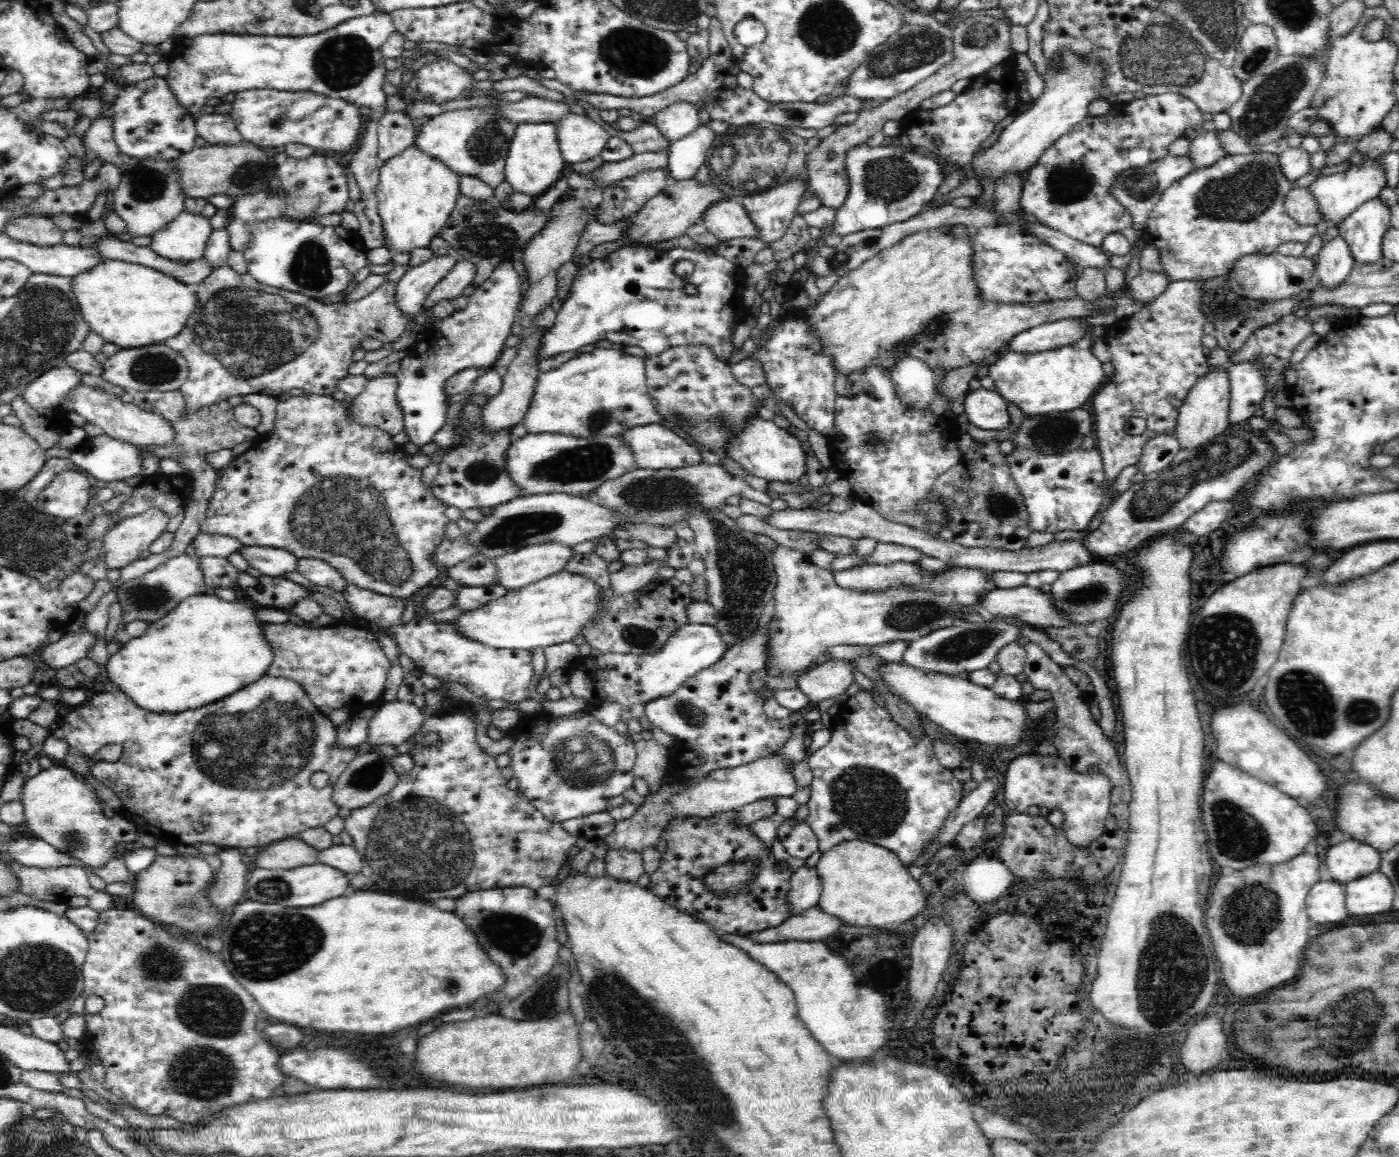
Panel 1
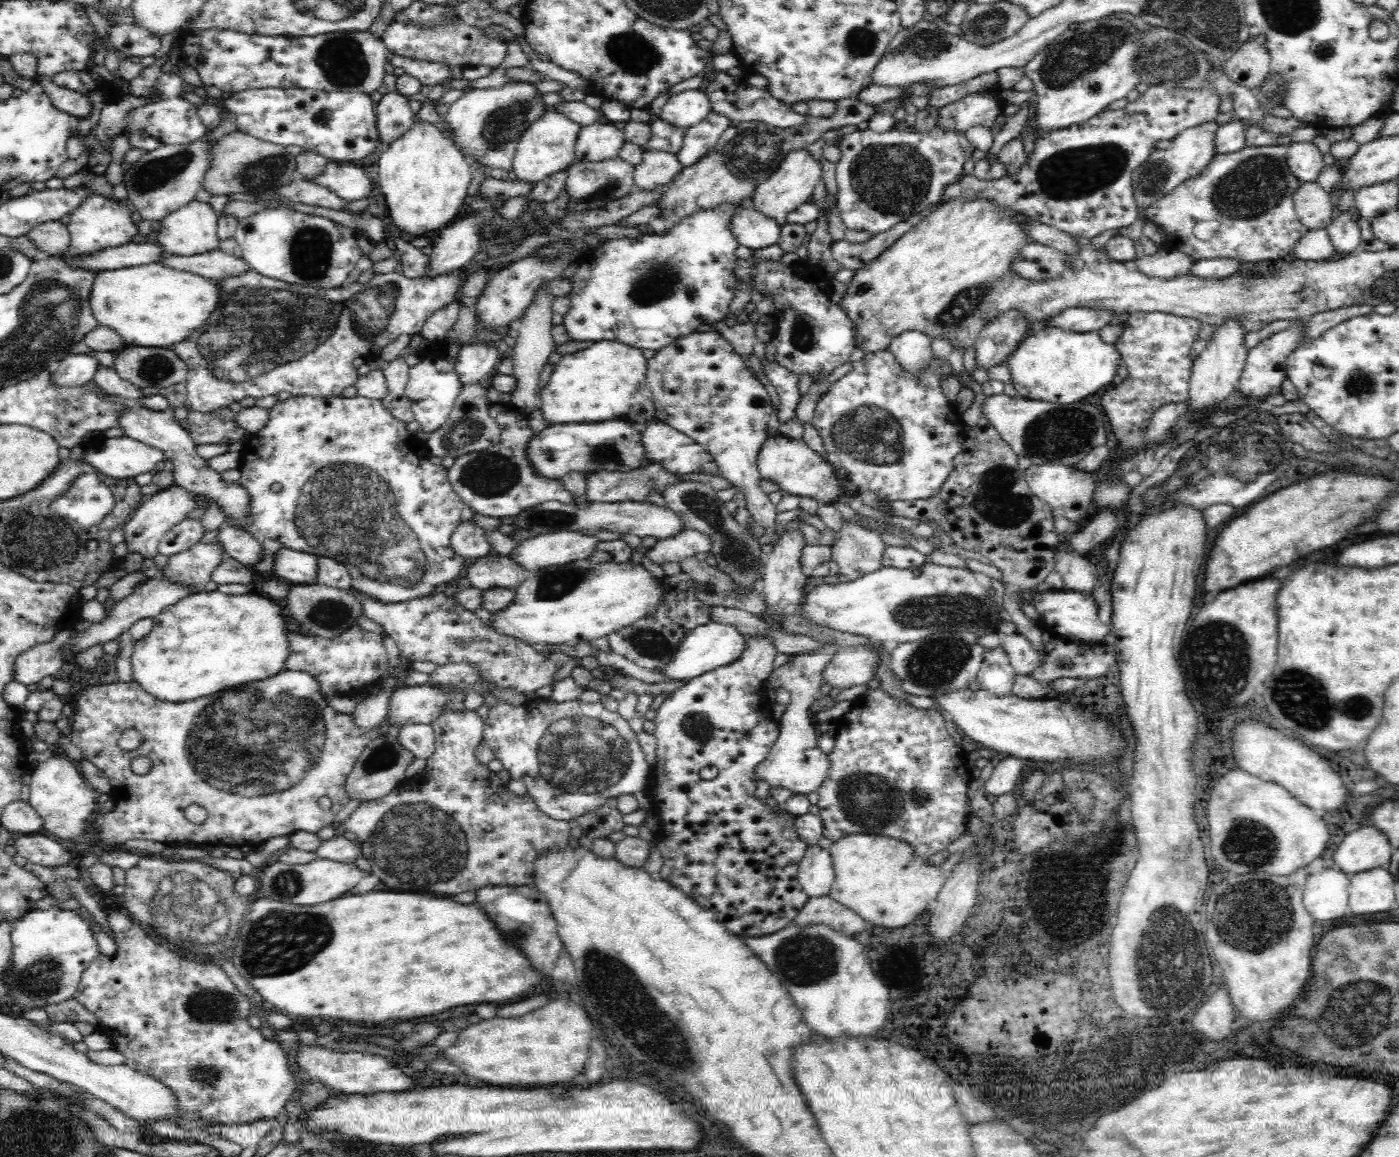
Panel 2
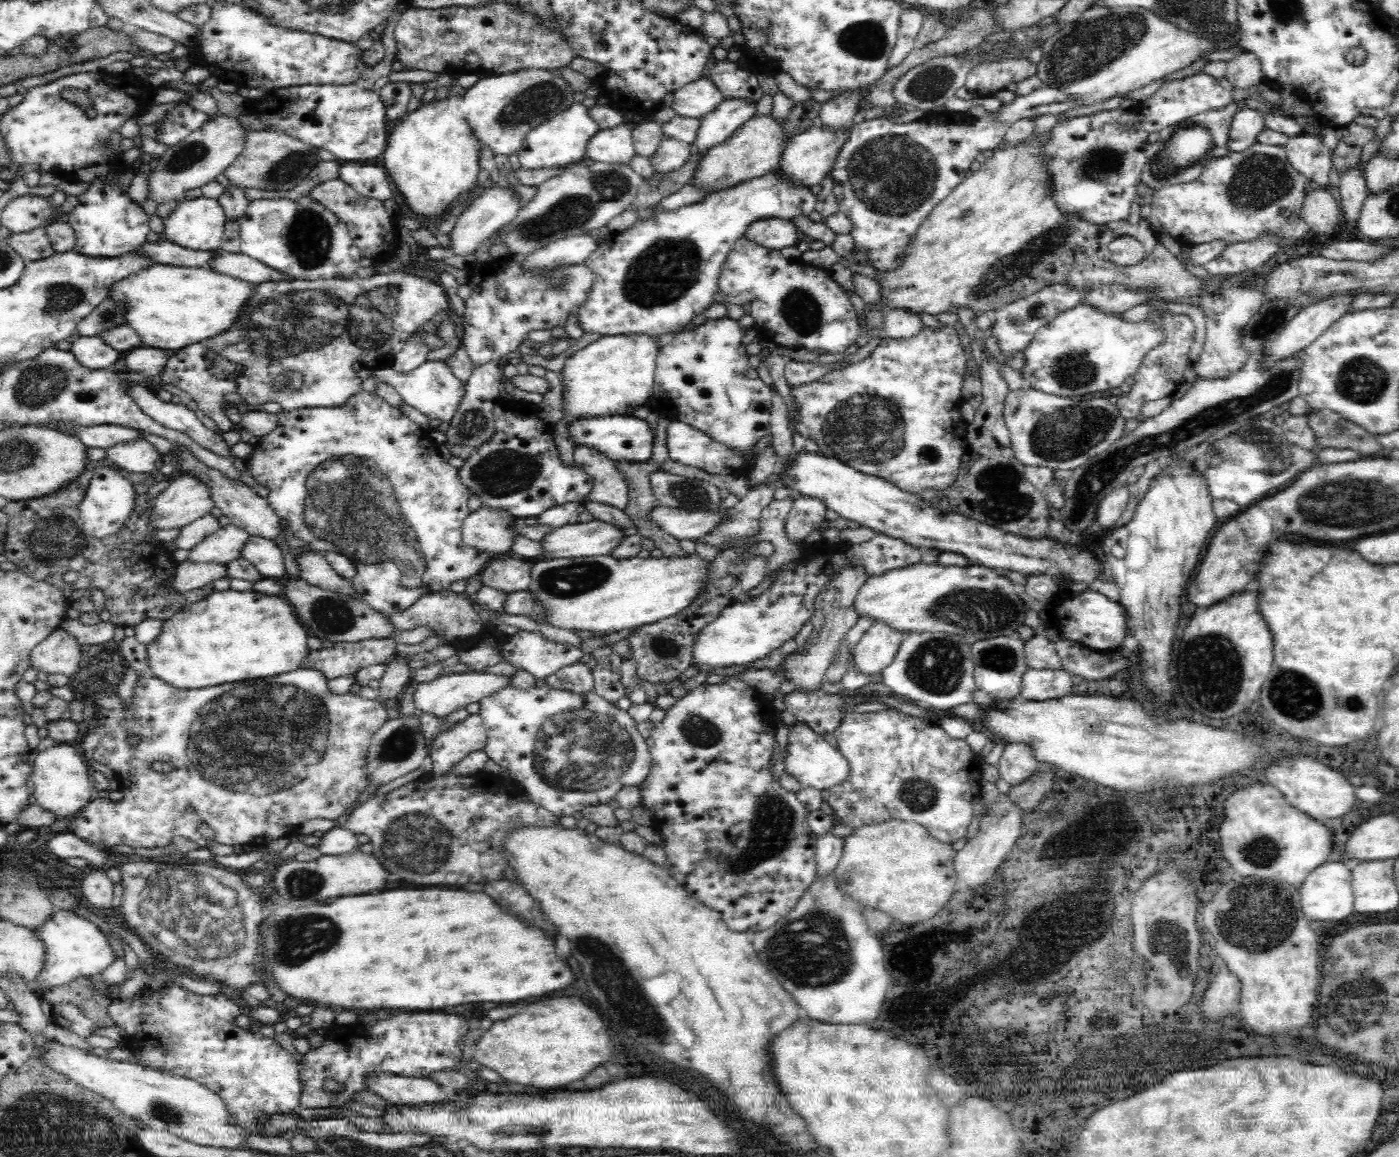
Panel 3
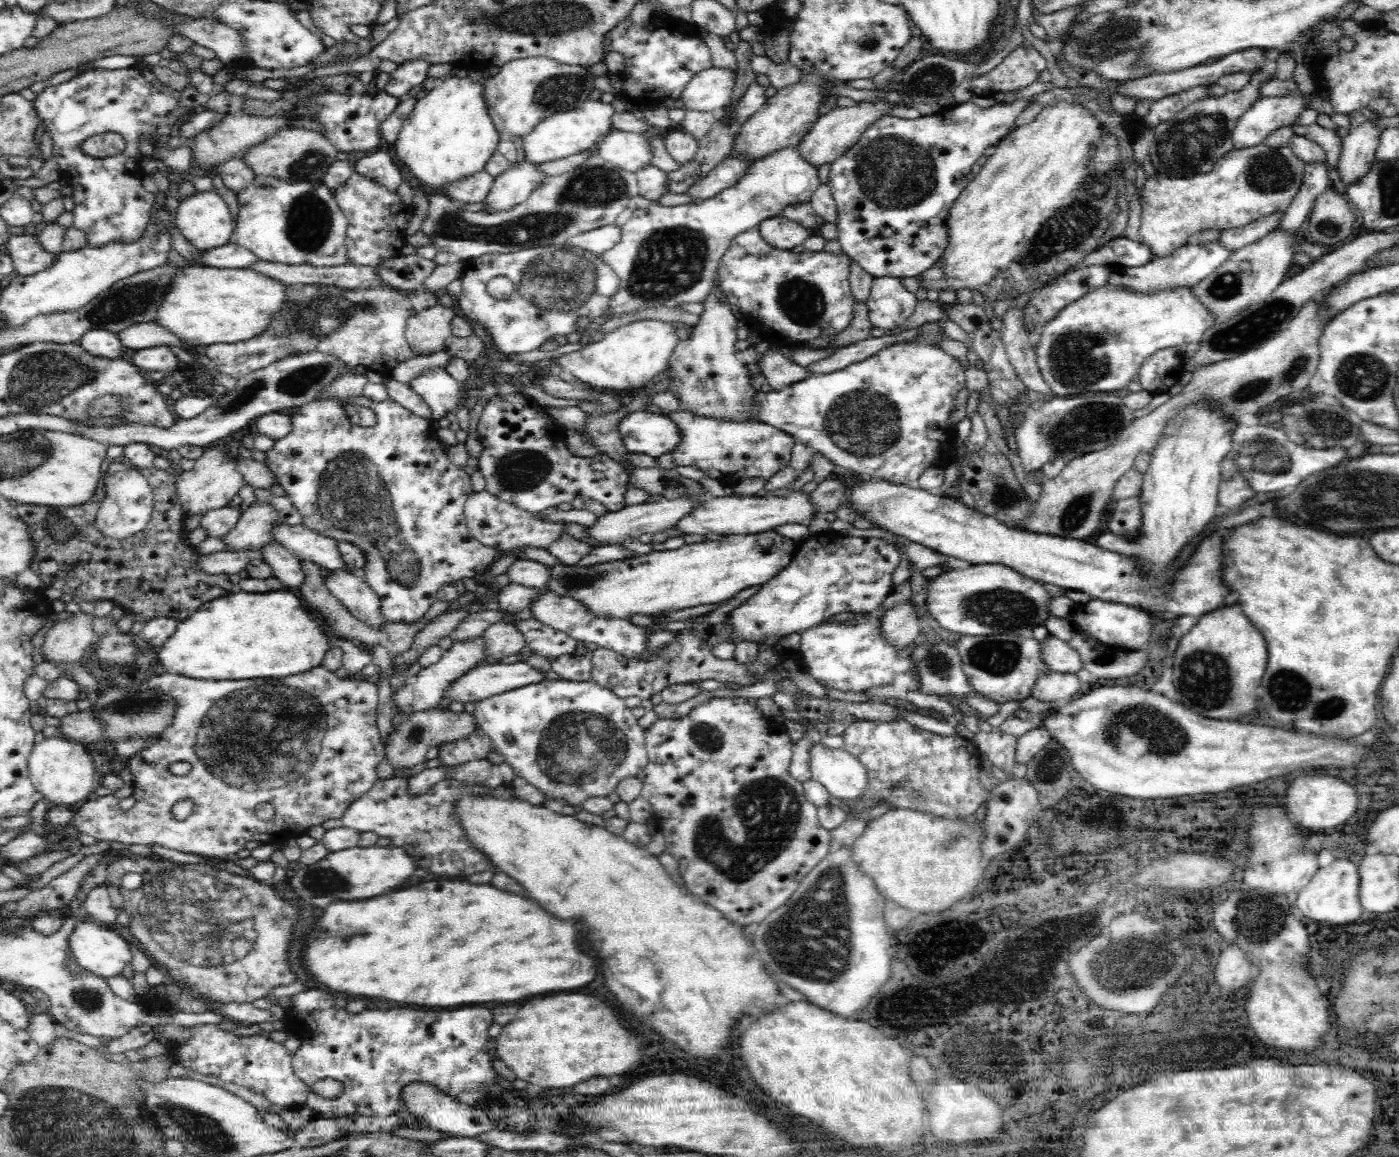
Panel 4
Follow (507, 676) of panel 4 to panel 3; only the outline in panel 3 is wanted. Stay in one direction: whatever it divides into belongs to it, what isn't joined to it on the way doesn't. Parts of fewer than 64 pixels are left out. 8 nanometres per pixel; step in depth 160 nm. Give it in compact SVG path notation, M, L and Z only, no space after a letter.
M450 672L445 676L440 676L432 682L421 683L415 687L412 696L412 702L415 709L422 711L423 714L436 716L439 720L448 717L459 708L465 708L472 702L479 702L481 698L496 693L500 688L508 688L509 678L502 676L493 676L492 674L472 674L466 672Z

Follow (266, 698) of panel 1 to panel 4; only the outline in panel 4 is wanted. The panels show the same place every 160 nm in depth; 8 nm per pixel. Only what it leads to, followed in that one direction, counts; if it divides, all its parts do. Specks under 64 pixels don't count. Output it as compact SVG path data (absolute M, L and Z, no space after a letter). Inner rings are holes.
M322 666L316 667L316 670L304 672L304 674L294 674L288 678L256 678L256 680L224 679L224 680L196 680L178 676L172 673L163 673L158 676L152 676L148 679L147 689L153 692L160 692L162 696L170 696L176 702L176 711L173 724L156 736L154 743L148 743L148 746L142 747L139 752L128 757L126 766L134 775L132 784L135 803L129 810L119 809L118 801L112 796L91 797L83 805L80 805L73 818L73 825L82 834L88 834L98 841L114 841L120 844L144 844L144 846L153 847L155 845L186 852L186 854L195 854L206 856L206 858L222 860L227 854L236 854L244 848L244 844L249 840L255 840L260 844L284 845L288 841L295 839L303 833L307 833L312 826L321 825L326 820L332 818L342 818L345 810L360 795L366 794L376 782L380 780L376 769L382 760L384 760L384 745L382 745L381 734L377 727L376 708L379 700L377 695L377 684L375 679L361 679L352 677L349 680L340 680L333 672L325 670ZM183 760L191 764L191 769L186 776L174 776L168 771L169 764ZM184 798L190 798L194 802L193 811L184 820L178 820L172 817L172 806ZM262 802L270 802L275 808L275 816L272 821L261 821L256 817L254 808Z

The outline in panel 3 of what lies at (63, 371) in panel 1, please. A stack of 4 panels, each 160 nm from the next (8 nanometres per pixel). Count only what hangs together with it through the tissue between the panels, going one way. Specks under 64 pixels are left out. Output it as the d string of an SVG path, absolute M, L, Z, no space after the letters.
M98 335L93 337L74 337L71 347L76 361L90 370L112 368L120 358L120 353L106 345Z

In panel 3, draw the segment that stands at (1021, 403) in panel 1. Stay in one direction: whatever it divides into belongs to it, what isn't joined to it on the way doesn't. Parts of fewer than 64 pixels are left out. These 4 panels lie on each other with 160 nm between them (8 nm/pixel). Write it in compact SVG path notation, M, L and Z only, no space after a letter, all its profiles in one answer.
M1078 304L1036 330L1034 338L1022 351L1023 382L1025 387L1064 398L1110 388L1117 390L1126 376L1136 374L1148 350L1160 342L1164 342L1162 330L1152 322L1126 324L1120 316L1104 316L1090 306Z

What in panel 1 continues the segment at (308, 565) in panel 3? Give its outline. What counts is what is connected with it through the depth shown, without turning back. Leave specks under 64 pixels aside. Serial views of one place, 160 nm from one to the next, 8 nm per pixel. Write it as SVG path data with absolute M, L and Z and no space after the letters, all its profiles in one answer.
M241 545L237 553L246 560L248 566L266 576L282 577L286 572L296 570L296 557L282 549Z

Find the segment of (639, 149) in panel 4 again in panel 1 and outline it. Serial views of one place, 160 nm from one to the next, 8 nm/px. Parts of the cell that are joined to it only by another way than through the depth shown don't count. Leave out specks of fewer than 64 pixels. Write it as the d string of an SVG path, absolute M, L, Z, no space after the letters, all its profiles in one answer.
M570 110L562 114L555 124L560 153L571 165L598 156L610 137L601 125L583 112Z

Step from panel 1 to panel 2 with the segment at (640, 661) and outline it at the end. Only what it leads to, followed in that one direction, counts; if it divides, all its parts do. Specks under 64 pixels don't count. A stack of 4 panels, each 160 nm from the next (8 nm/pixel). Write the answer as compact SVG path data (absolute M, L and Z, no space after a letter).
M712 621L688 630L680 640L678 651L672 656L670 663L664 669L658 669L666 681L686 682L720 666L730 665L739 660L748 646L747 638L734 627Z

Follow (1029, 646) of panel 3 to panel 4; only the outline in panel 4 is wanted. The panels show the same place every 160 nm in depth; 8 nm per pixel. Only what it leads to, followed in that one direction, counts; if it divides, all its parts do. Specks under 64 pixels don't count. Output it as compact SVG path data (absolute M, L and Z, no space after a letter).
M1048 634L1040 644L1041 656L1050 672L1076 675L1082 669L1079 653L1067 642Z

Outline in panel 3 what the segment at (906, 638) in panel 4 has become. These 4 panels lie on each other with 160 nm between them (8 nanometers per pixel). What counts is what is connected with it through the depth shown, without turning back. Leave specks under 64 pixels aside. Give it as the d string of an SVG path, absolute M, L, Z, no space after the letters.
M872 623L858 644L852 648L853 667L866 677L878 675L893 662L905 635L888 627L886 623Z

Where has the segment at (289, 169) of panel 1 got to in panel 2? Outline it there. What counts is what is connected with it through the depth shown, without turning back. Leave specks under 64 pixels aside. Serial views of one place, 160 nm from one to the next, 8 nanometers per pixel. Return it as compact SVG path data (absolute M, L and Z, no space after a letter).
M328 160L321 174L312 179L300 179L327 188L348 203L366 199L366 196L372 194L370 178L362 168L358 168L358 164L336 164L336 161Z

